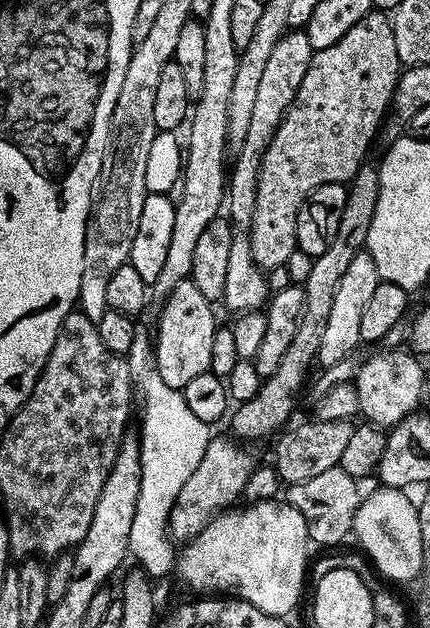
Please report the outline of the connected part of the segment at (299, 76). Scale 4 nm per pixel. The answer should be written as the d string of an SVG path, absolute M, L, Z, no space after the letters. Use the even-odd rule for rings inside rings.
M290 29L276 41L268 65L260 80L258 96L252 108L252 122L248 125L248 137L244 145L236 153L235 161L228 171L228 218L232 224L232 250L228 256L228 278L224 280L224 293L221 302L233 313L257 311L265 308L272 287L266 284L267 272L258 266L252 257L250 244L250 222L256 209L256 189L258 174L262 168L262 155L268 149L276 129L281 125L286 110L294 103L296 93L300 89L300 81L304 81L304 73L308 73L308 65L312 65L314 50L308 41L305 30Z

